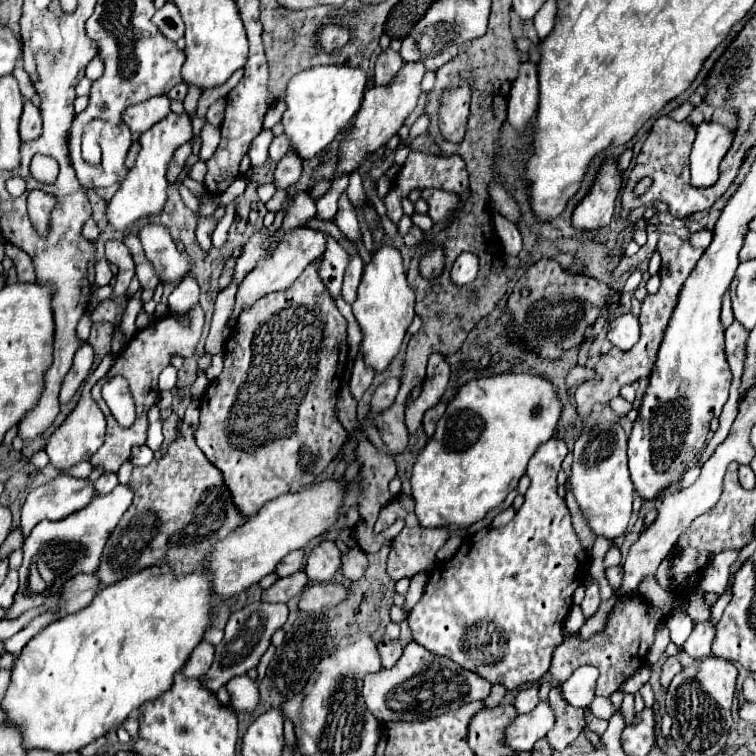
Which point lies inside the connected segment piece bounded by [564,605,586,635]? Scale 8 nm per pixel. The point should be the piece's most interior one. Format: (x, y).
(575, 619)

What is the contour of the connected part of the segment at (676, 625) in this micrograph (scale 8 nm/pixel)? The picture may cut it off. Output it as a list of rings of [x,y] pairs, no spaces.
[[[684,615],[684,617],[674,617],[668,621],[668,627],[670,627],[670,639],[676,643],[676,645],[682,645],[686,641],[686,637],[692,633],[692,627],[694,627],[694,621]]]

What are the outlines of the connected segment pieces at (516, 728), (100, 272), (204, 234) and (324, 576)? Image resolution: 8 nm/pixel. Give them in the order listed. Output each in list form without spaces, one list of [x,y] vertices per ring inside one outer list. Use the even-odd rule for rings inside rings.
[[[540,701],[540,705],[534,711],[518,715],[516,721],[508,725],[506,745],[510,745],[516,751],[532,751],[534,743],[546,737],[552,727],[554,727],[554,711],[550,707],[550,701]]]
[[[102,259],[102,261],[96,261],[94,269],[96,269],[96,283],[98,283],[100,287],[102,287],[102,285],[108,285],[108,283],[112,281],[114,273],[110,271],[110,265],[108,265],[108,261],[106,261],[106,259]]]
[[[200,219],[198,221],[198,229],[196,229],[196,239],[198,239],[198,243],[200,243],[200,247],[204,249],[204,251],[208,251],[212,245],[210,245],[210,237],[212,237],[212,231],[214,231],[214,227],[216,227],[216,223],[212,221],[212,219]]]
[[[322,541],[318,547],[314,547],[306,559],[306,575],[310,581],[326,583],[334,577],[334,573],[342,565],[342,553],[334,541]]]

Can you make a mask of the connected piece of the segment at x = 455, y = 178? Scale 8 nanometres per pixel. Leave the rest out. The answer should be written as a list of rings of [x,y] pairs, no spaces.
[[[412,151],[406,159],[406,163],[402,165],[402,169],[398,171],[394,185],[390,187],[390,191],[386,193],[386,197],[382,199],[386,205],[386,215],[390,217],[392,223],[398,223],[404,215],[404,211],[400,211],[402,207],[402,199],[408,197],[408,193],[412,189],[426,189],[426,187],[436,187],[436,189],[446,189],[452,193],[464,193],[468,189],[468,173],[466,173],[466,163],[460,155],[432,155],[428,151]]]

